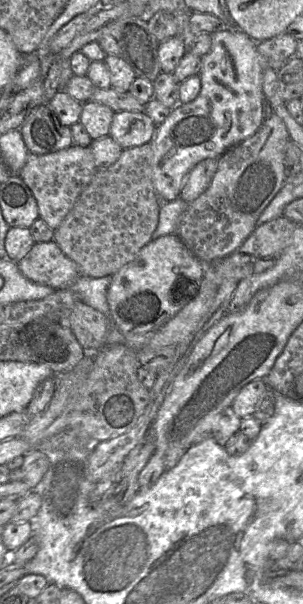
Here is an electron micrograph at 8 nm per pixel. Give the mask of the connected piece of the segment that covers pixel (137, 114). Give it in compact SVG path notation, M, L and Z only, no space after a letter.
M119 111L114 113L109 136L123 149L129 149L151 142L156 129L145 111Z

